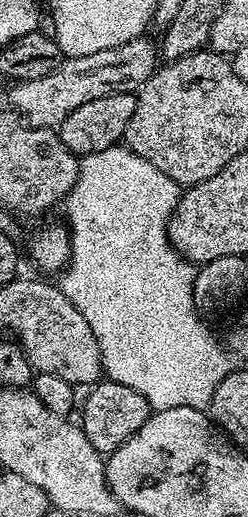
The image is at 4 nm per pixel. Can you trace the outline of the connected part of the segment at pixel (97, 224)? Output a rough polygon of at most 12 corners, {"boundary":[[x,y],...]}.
{"boundary":[[124,144],[78,163],[60,288],[109,381],[205,411],[231,355]]}

